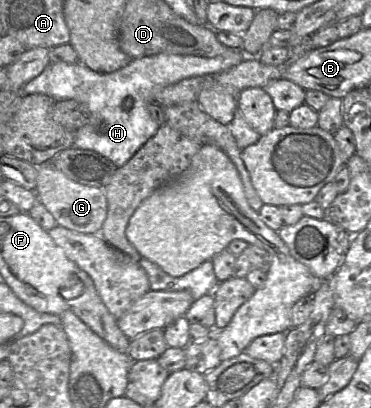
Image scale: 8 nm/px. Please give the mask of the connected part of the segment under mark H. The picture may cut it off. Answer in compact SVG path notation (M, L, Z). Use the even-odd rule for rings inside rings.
M231 48L214 58L160 53L132 59L125 67L112 73L98 73L81 62L50 63L40 75L23 86L20 94L44 94L56 101L76 100L87 105L90 119L74 132L74 147L93 150L119 168L159 129L160 125L151 117L148 105L157 101L157 93L162 88L190 77L215 75L237 66L245 58L241 49ZM126 98L133 99L129 110L123 107Z

